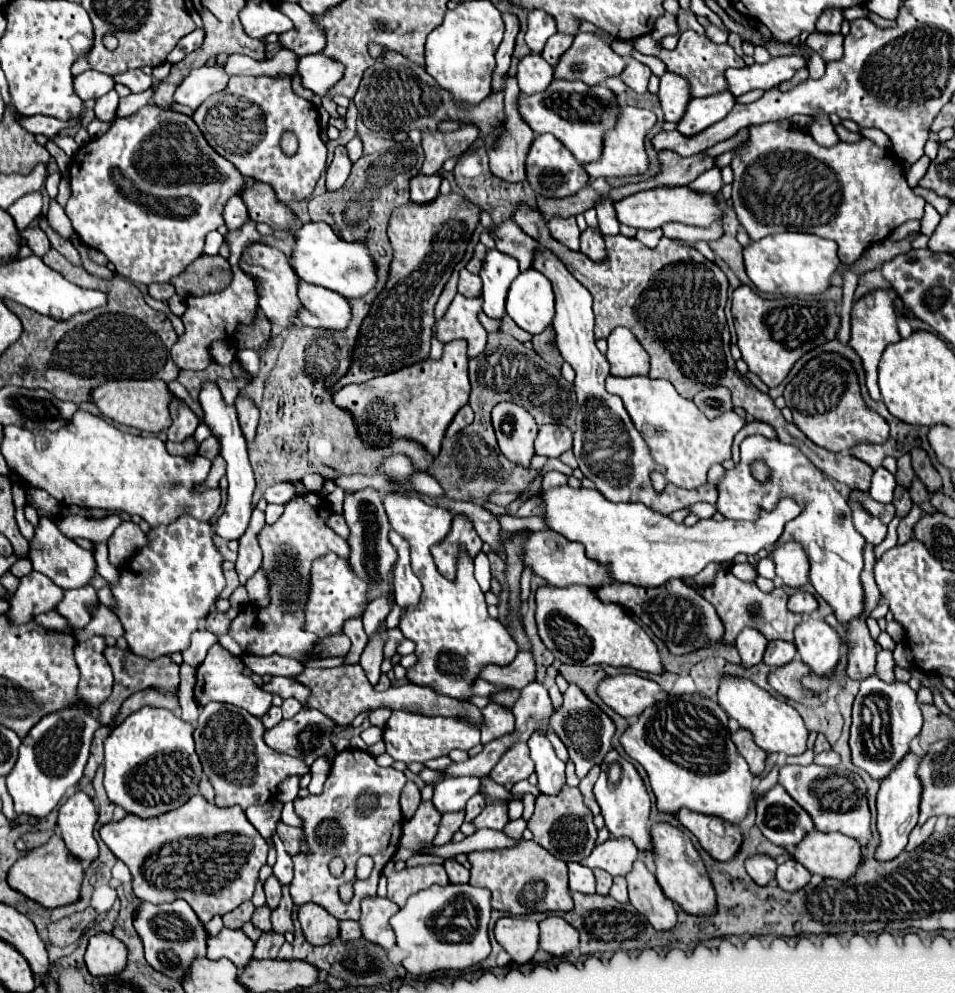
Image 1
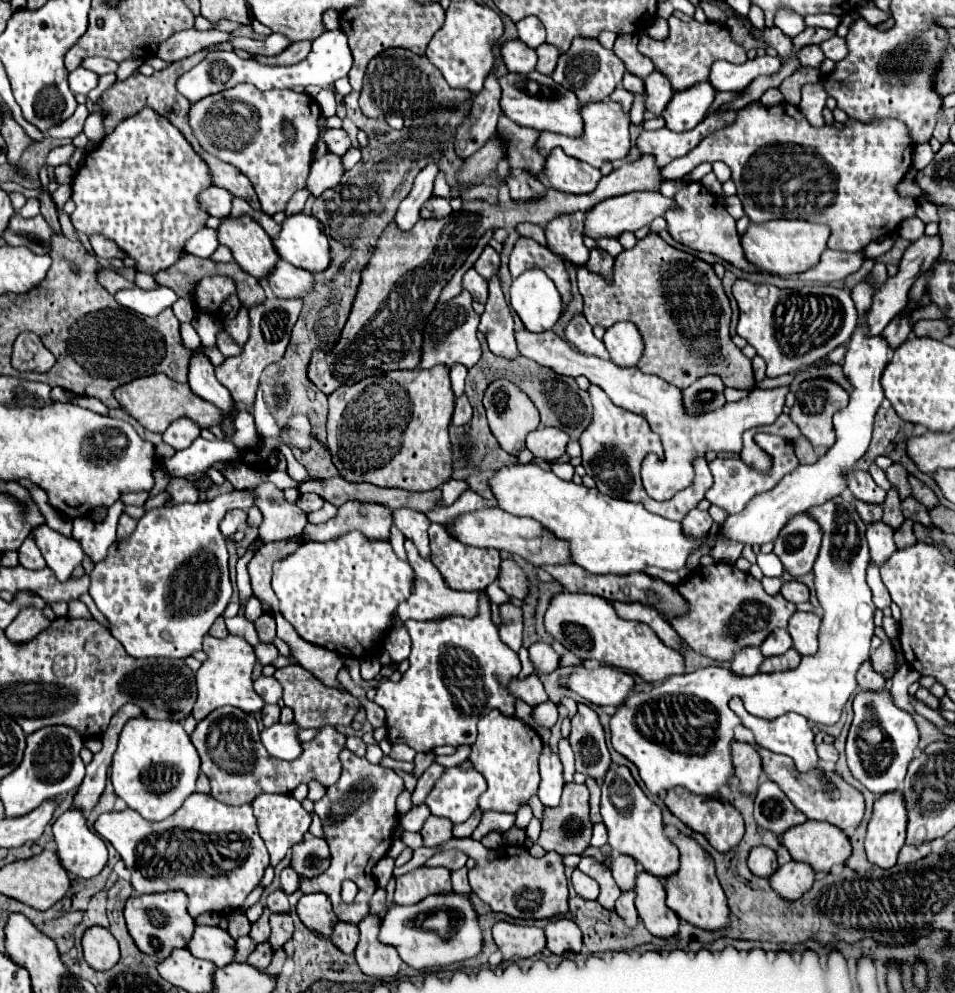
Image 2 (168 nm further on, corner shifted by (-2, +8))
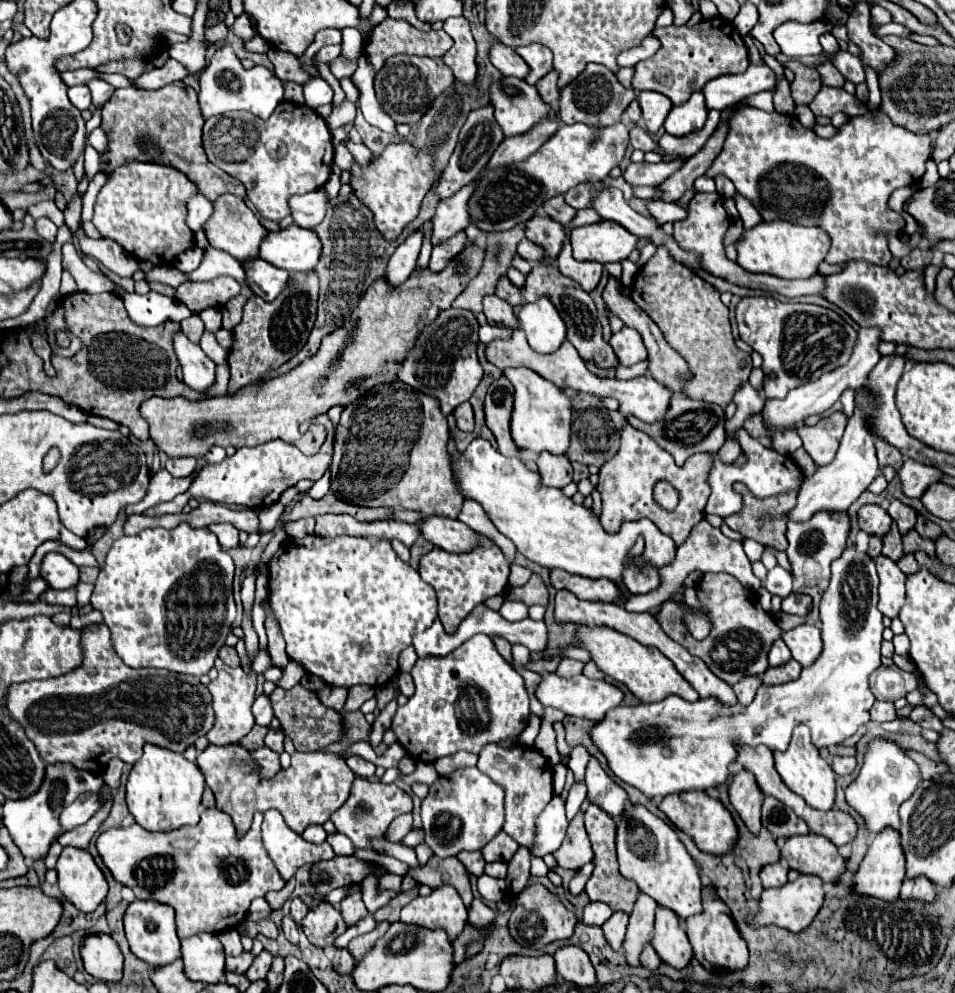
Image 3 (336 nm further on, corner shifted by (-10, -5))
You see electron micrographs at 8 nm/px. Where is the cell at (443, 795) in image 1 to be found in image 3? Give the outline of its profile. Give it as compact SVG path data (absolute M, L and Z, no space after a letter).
M458 768L430 786L420 816L424 844L438 858L458 856L462 850L482 850L504 826L504 790L486 774L480 774L478 768Z

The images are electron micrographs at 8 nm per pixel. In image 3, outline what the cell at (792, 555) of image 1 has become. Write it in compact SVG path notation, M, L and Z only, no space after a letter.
M820 510L808 522L788 522L786 538L788 538L788 560L792 564L794 578L800 578L806 586L816 586L822 580L830 578L830 564L832 560L840 558L846 540L850 534L850 516L848 512L836 510Z

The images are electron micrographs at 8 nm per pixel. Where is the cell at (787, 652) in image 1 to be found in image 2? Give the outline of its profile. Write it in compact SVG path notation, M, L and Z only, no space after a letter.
M774 629L772 635L768 635L766 641L760 645L764 657L782 655L782 653L786 653L790 647L792 647L792 637L788 635L786 629Z

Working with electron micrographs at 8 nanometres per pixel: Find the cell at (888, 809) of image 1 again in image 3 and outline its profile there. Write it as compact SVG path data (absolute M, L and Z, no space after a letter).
M884 830L884 834L876 834L858 872L854 874L852 886L860 896L872 896L884 902L894 902L900 894L900 886L904 882L904 852L900 850L900 836L896 830Z

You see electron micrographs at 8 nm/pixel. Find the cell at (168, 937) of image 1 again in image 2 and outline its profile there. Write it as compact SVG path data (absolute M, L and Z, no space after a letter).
M184 891L150 893L150 895L132 893L132 897L126 901L124 917L138 949L146 955L154 955L158 961L168 959L174 949L186 947L196 927L194 919L188 915L188 897L184 895Z

